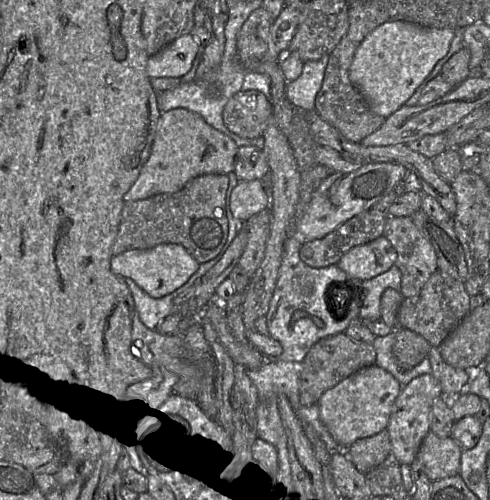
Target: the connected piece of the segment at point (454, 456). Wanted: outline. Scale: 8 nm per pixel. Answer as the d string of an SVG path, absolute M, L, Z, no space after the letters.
M431 431L424 438L418 456L428 478L434 482L460 474L463 449L452 438L441 438Z

